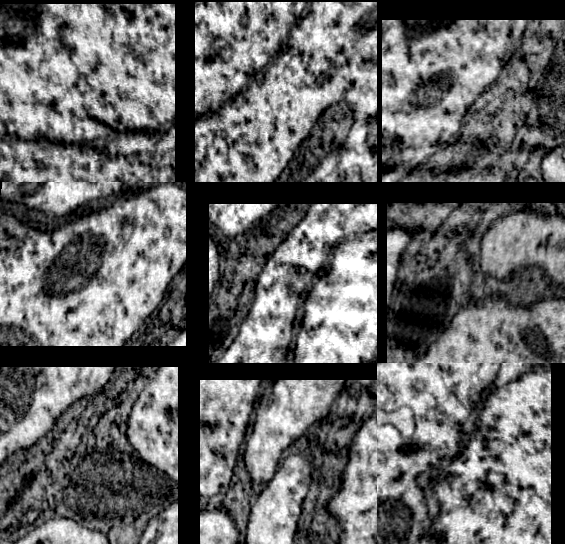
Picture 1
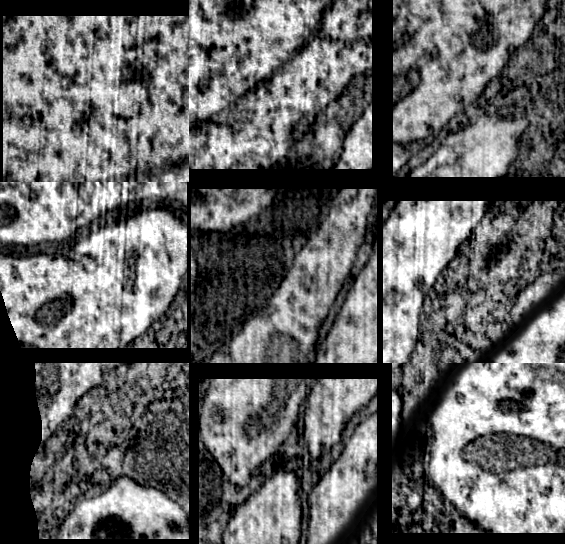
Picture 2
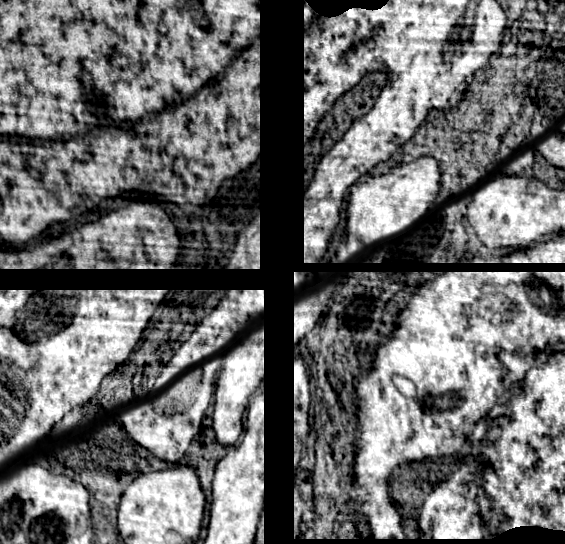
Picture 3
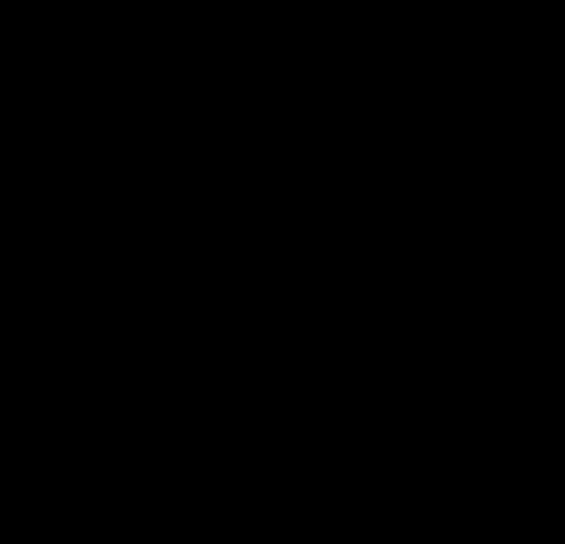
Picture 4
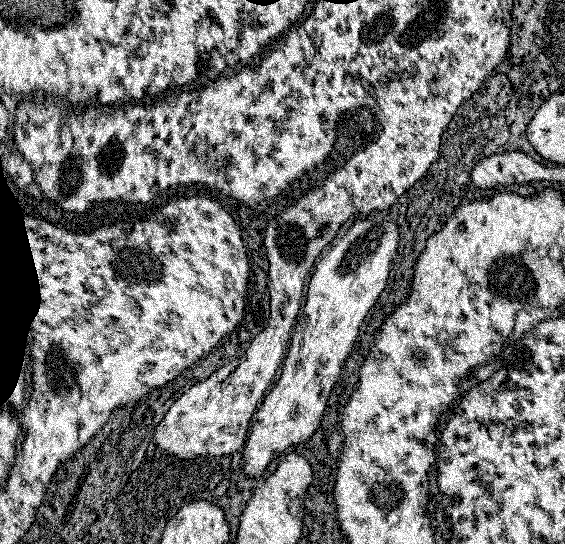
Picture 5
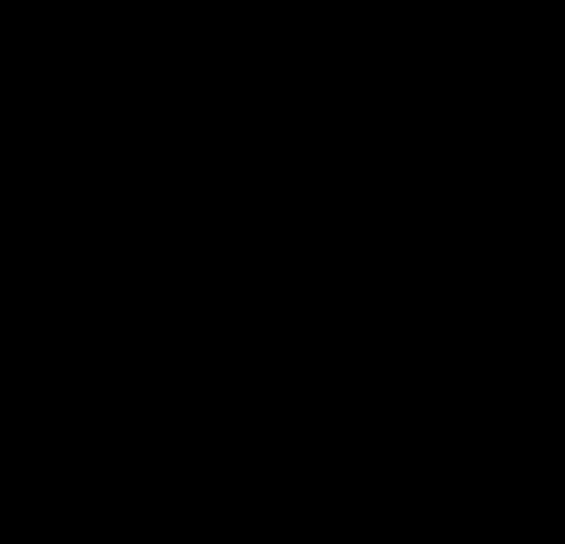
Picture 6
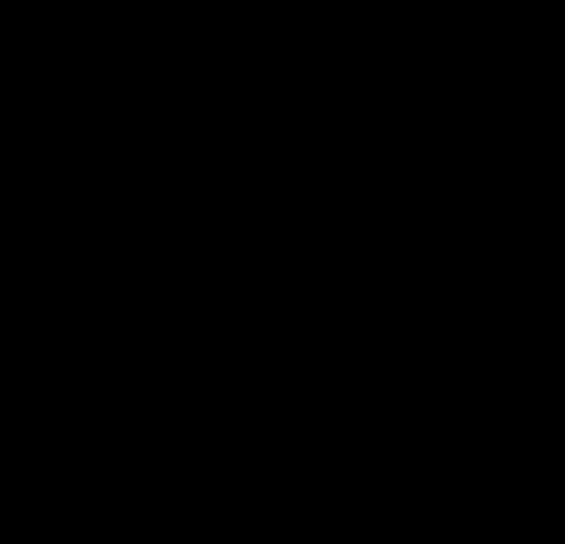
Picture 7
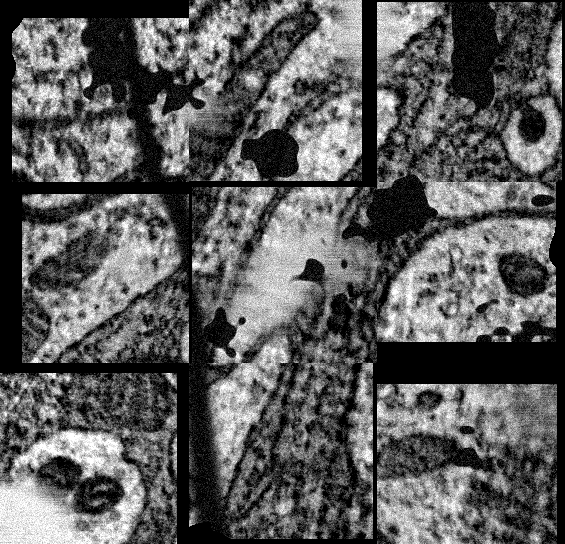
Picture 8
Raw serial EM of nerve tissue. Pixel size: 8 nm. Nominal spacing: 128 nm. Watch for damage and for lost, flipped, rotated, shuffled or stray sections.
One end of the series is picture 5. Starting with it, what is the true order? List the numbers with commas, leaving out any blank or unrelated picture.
5, 1, 3, 8, 2

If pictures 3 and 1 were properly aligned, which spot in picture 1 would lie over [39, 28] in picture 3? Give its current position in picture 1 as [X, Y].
[62, 51]

